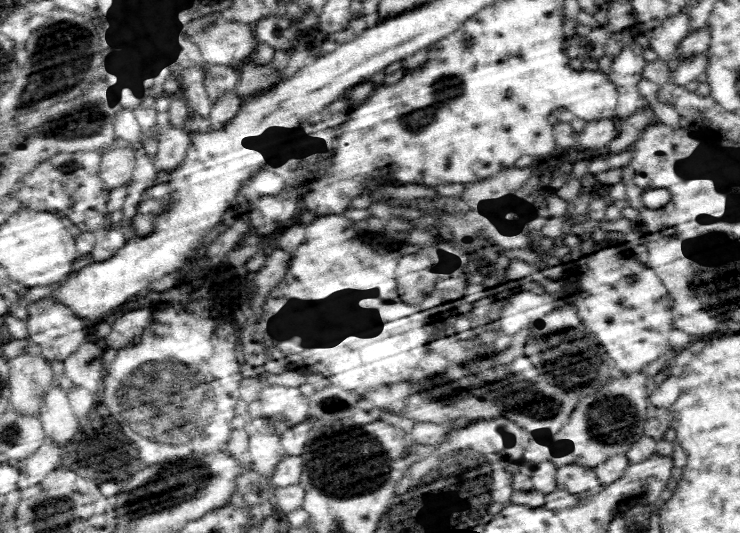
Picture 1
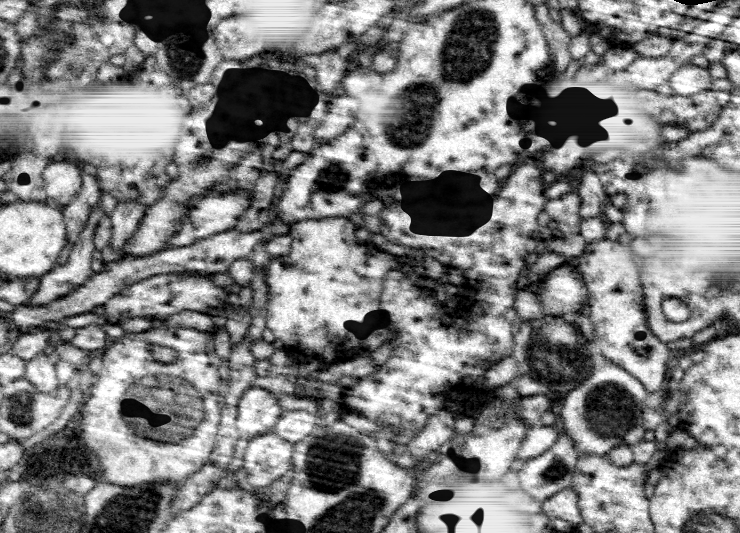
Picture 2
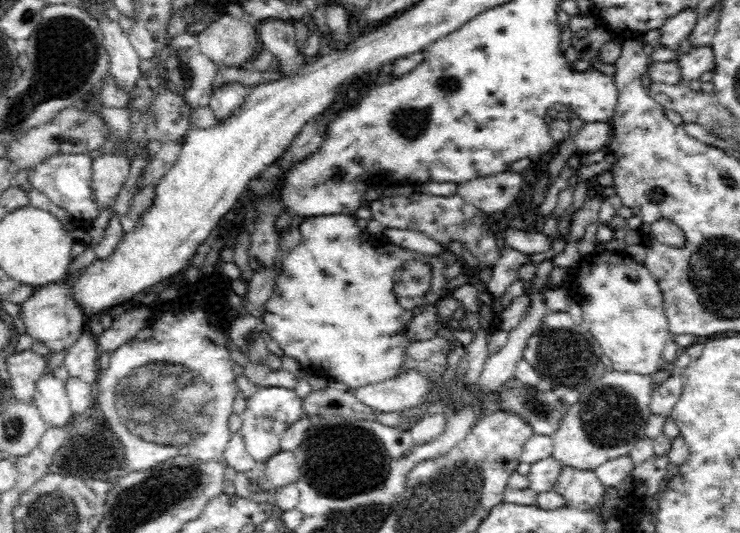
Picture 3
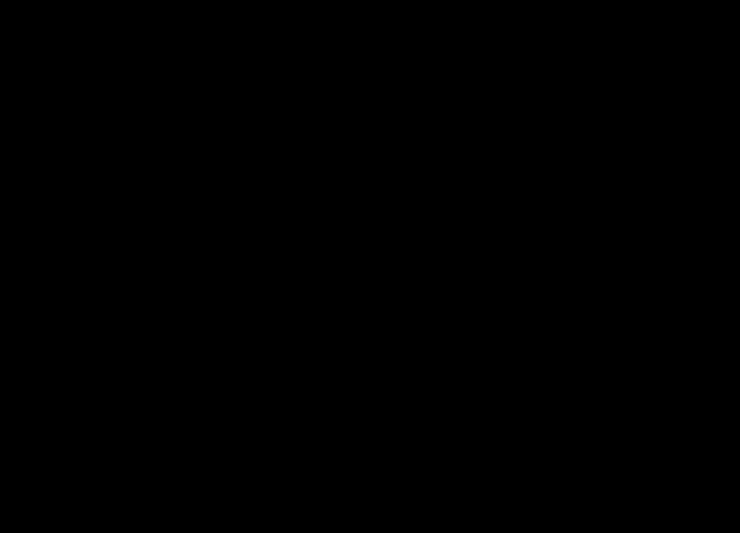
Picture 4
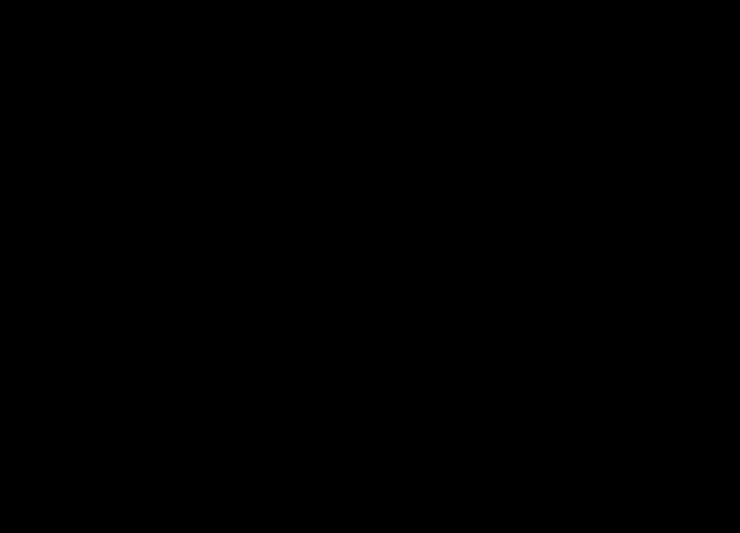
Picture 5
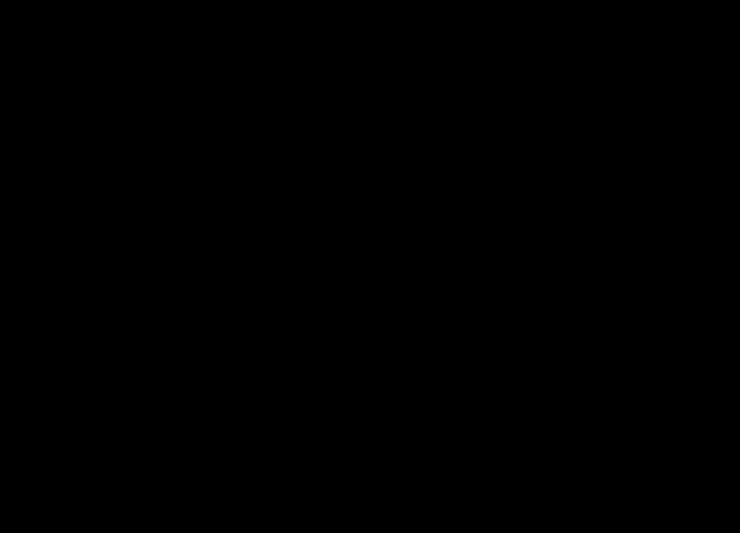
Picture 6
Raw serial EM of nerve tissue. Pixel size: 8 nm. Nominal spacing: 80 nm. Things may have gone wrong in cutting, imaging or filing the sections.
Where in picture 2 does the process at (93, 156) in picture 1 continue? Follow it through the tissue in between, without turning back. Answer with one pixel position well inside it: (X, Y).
(62, 180)

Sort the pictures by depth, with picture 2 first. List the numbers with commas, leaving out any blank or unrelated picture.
2, 3, 1

